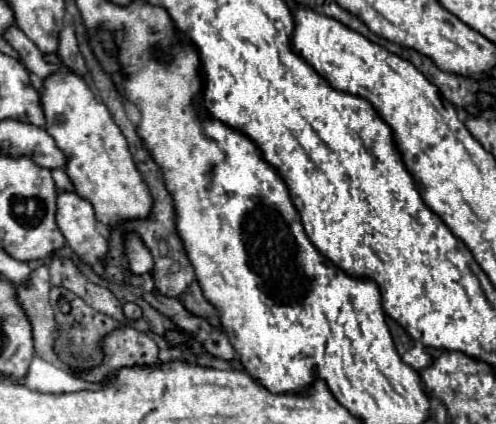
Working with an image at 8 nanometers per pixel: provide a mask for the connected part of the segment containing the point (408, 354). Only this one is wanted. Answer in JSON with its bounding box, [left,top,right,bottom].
[401,343,433,371]

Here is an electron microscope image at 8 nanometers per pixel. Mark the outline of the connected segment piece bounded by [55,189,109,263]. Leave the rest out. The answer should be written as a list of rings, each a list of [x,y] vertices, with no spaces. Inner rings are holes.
[[[57,191],[57,225],[67,245],[81,257],[83,263],[103,263],[107,239],[95,229],[93,207],[75,191]]]

